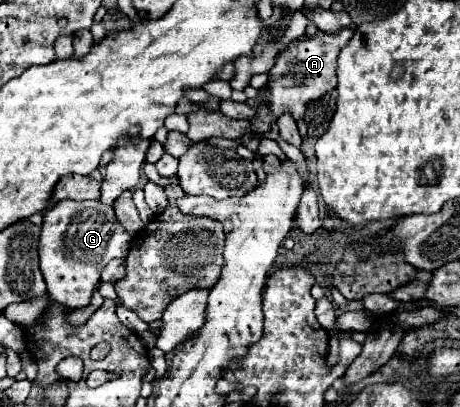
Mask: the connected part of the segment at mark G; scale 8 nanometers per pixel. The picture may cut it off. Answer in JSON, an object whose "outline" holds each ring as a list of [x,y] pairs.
{"outline":[[[59,201],[55,203],[43,217],[41,239],[39,239],[39,259],[41,259],[41,273],[47,283],[47,293],[53,301],[69,307],[79,309],[87,307],[91,301],[91,293],[101,279],[103,267],[115,257],[127,257],[131,247],[131,235],[115,221],[115,211],[111,205],[103,205],[101,201]]]}

